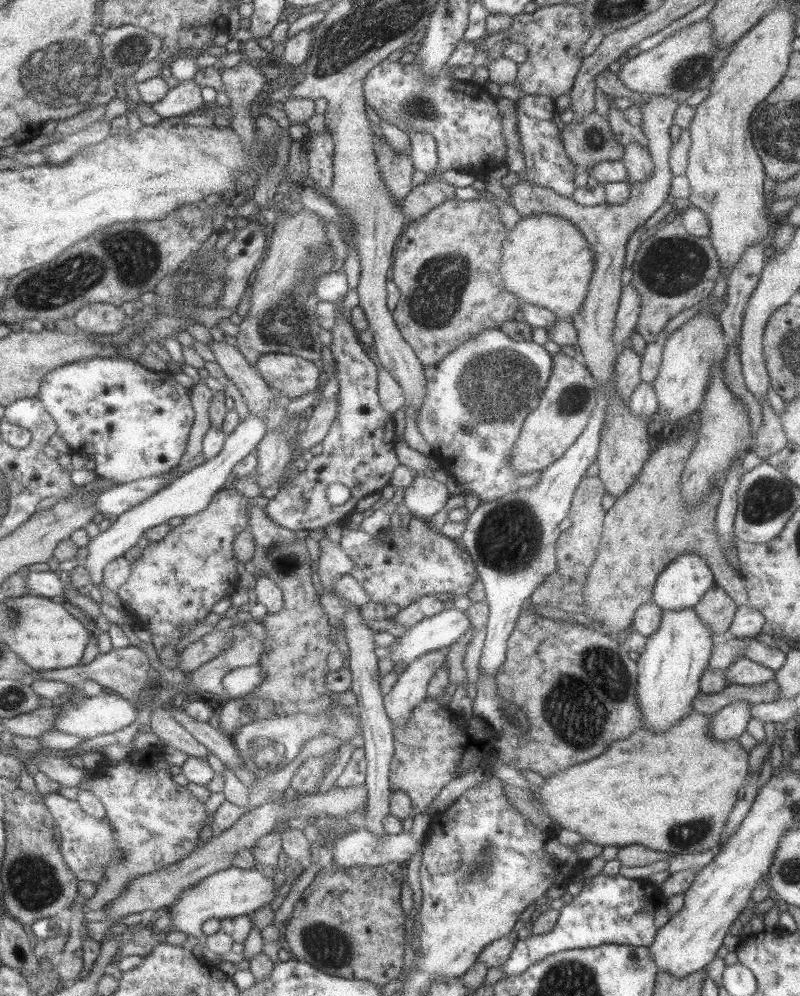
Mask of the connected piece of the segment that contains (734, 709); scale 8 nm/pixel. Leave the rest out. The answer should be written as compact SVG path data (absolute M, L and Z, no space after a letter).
M733 702L720 708L710 718L710 733L719 742L737 739L750 719L751 703Z

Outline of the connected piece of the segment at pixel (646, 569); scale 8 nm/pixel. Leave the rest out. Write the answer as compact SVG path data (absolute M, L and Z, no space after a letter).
M687 428L677 440L662 443L649 453L633 484L614 500L604 514L597 558L588 570L583 589L583 614L596 623L596 630L614 637L631 626L635 609L652 598L658 574L681 554L703 557L716 585L723 588L736 606L748 604L743 578L727 563L717 542L718 534L713 518L720 491L718 488L709 490L704 501L691 506L681 498L679 478L683 462L689 458L696 440L696 428Z

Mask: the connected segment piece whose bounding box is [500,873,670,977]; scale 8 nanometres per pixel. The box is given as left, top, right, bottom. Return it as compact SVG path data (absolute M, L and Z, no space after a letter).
M597 876L585 878L583 890L573 897L568 904L564 904L559 912L553 928L545 934L532 934L524 940L516 940L513 950L505 962L500 964L503 976L521 974L528 966L543 960L548 954L555 954L560 950L570 948L591 948L600 944L624 944L629 946L651 946L656 930L659 930L669 920L669 913L665 909L665 898L657 886L646 879L625 878L625 876Z

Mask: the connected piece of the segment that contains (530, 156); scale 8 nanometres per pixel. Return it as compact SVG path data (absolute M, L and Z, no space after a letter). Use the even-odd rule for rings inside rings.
M516 108L516 130L518 130L518 151L523 157L526 181L543 188L549 188L563 197L569 198L575 190L573 172L578 170L574 162L565 154L562 140L559 139L558 127L553 120L536 119L527 116Z

